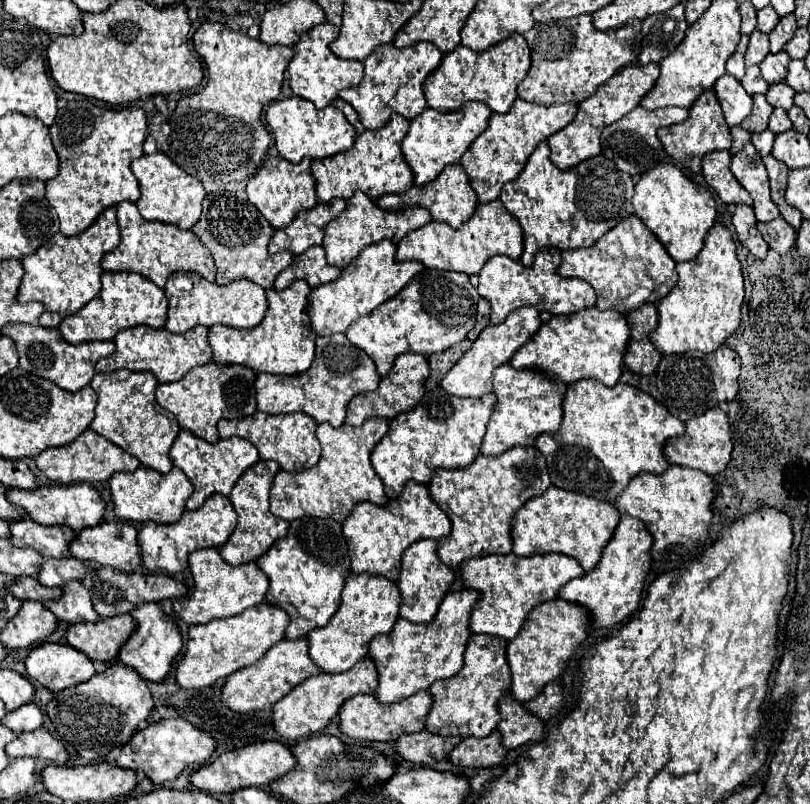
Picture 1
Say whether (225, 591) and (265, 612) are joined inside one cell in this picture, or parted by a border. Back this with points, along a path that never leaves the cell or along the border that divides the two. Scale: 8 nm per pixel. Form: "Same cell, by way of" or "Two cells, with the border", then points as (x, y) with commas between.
Two cells, with the border (191, 625), (207, 624), (207, 622), (212, 622), (216, 619), (229, 618), (229, 616), (240, 614), (266, 601)

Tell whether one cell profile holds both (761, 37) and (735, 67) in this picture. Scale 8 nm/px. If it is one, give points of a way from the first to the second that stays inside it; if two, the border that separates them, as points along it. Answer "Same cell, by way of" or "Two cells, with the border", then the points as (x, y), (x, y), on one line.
Two cells, with the border (746, 67), (746, 64), (744, 63), (744, 57), (747, 51), (750, 36)

